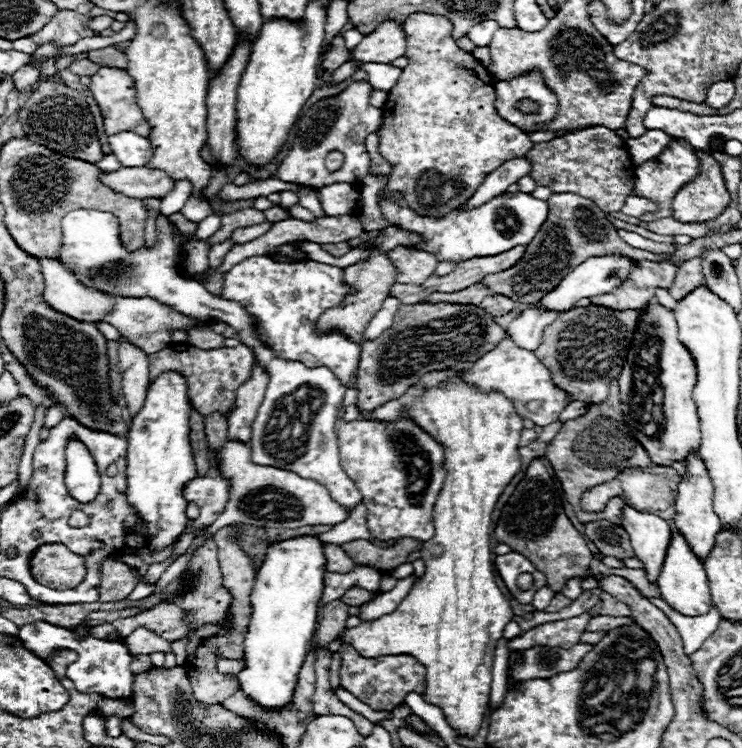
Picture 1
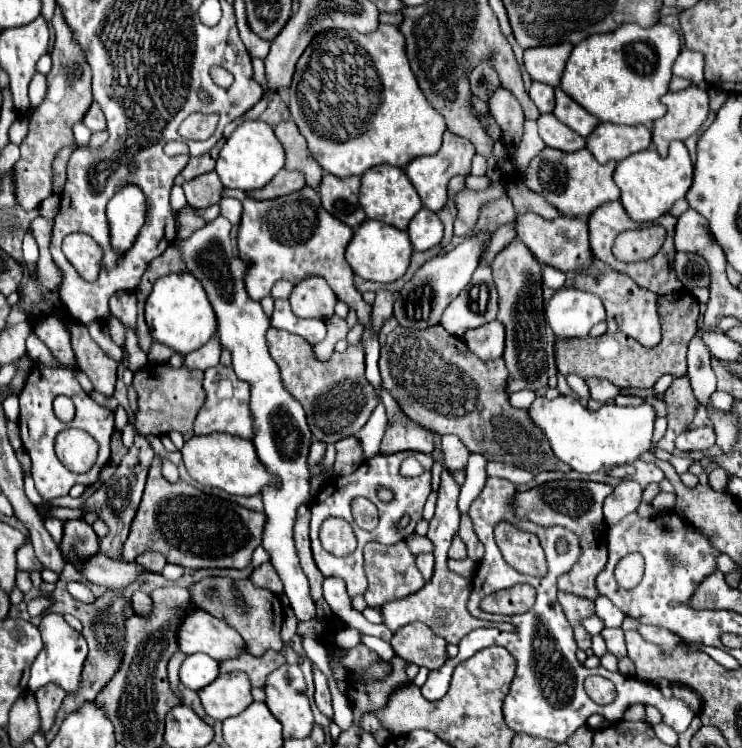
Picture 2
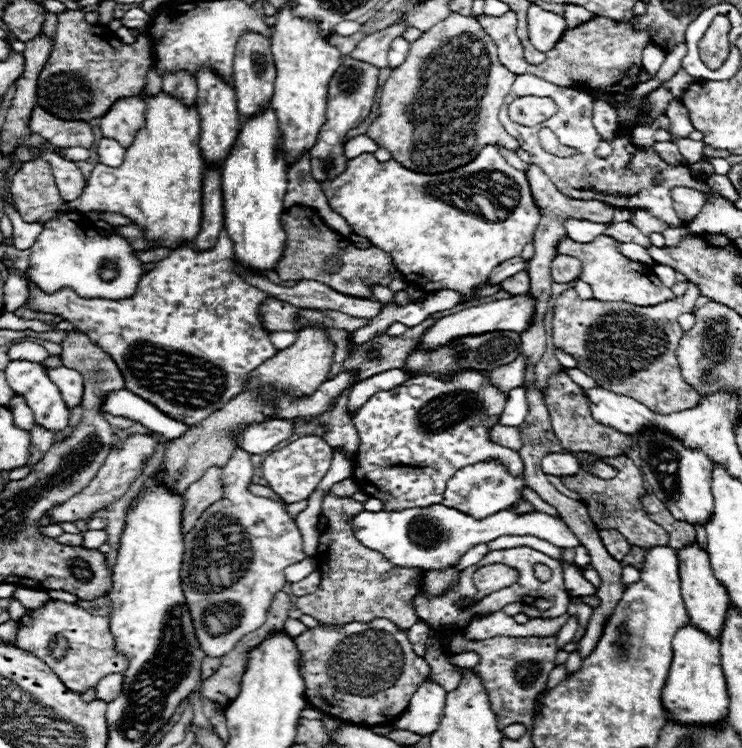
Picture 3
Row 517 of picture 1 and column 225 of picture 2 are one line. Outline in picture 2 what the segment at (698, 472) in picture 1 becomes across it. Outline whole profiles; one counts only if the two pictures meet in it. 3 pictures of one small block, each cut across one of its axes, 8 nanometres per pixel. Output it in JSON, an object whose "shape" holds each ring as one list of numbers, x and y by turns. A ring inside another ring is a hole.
{"shape":[[230,672,226,676,218,676,212,684,198,692,200,702,208,716,214,720,224,720,240,714,250,702,250,682,244,672]]}

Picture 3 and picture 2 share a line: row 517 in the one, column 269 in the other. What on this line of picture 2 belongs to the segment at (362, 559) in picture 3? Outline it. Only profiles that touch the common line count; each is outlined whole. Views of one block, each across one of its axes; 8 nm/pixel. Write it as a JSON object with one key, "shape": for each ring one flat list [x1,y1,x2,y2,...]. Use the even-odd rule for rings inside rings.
{"shape":[[274,326,266,332,268,352,280,368,282,382,290,394,302,404,310,432,320,442,338,442,346,436,354,436,370,418,378,400,374,388,364,378,364,346,362,340,356,346,348,346,346,352,334,352,328,362,318,362,312,346,298,334,278,330]]}

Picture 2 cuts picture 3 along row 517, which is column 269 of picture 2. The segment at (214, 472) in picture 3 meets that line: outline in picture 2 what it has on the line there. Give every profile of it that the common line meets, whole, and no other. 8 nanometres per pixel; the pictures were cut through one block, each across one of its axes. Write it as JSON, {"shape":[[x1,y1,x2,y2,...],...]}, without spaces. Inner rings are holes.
{"shape":[[282,170,282,174,278,174,278,178,274,178,274,182,268,182,262,190,254,190,248,194,248,198,258,198,258,200,270,200,270,198,278,198,278,196,286,196,290,192,302,190,304,188,304,178,300,172,288,172]]}

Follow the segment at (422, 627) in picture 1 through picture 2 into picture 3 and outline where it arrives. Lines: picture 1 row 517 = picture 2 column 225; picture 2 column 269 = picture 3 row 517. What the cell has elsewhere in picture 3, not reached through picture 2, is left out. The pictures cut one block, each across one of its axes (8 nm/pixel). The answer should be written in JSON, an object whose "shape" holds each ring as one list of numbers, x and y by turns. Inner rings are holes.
{"shape":[[488,460,488,462,478,462,472,466,464,466,460,468,446,484,446,492,444,492,444,506,456,508,476,520,482,520,486,516,492,516,500,510,506,510,508,506,516,504,520,500,520,492,526,486,524,476,512,476,502,464,498,464,496,460]]}

